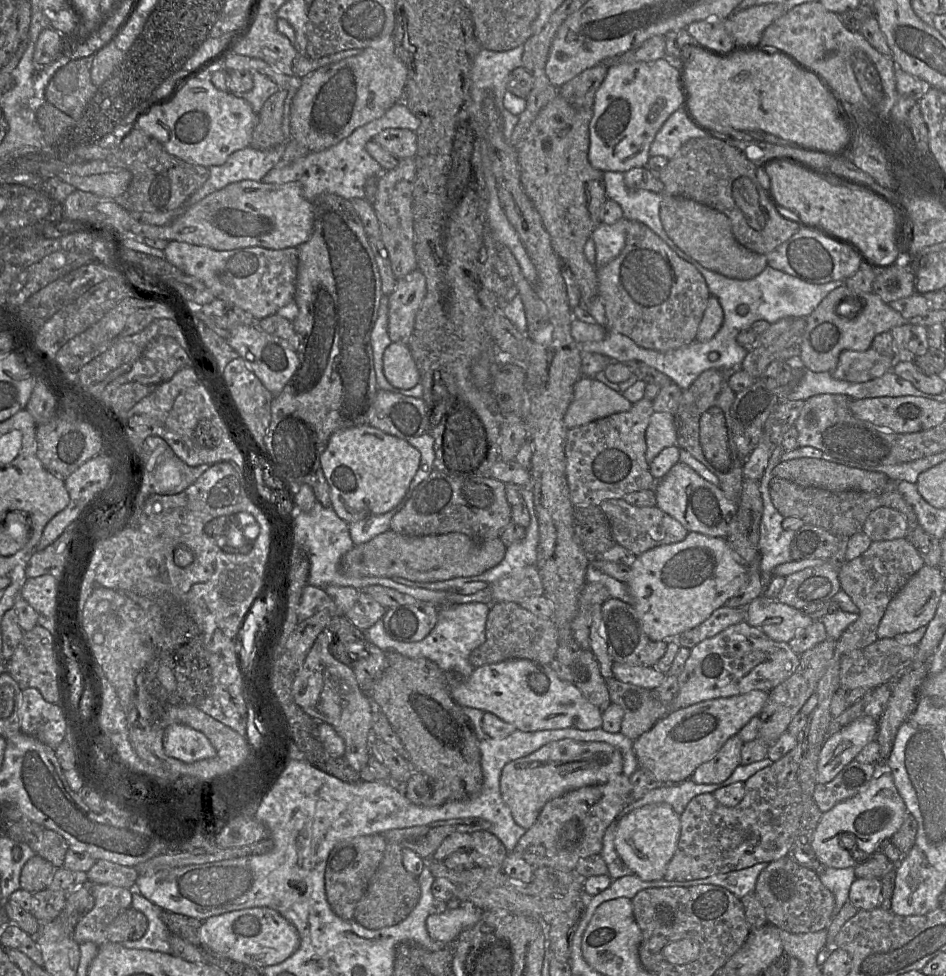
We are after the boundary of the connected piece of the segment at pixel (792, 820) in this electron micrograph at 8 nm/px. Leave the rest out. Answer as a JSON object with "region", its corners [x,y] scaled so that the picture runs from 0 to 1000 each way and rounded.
{"region":[[[844,761],[816,784],[799,791],[786,801],[788,816],[776,827],[761,824],[754,813],[735,816],[719,835],[719,859],[701,901],[705,903],[743,901],[758,895],[784,891],[805,883],[814,884],[831,878],[845,850],[849,834],[848,810],[842,795],[848,776],[848,763]]]}

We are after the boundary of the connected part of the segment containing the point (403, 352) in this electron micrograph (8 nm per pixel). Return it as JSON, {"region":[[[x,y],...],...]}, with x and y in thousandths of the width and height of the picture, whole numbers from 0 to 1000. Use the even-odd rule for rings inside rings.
{"region":[[[414,350],[405,363],[405,379],[419,398],[434,399],[444,391],[444,382],[432,353]]]}

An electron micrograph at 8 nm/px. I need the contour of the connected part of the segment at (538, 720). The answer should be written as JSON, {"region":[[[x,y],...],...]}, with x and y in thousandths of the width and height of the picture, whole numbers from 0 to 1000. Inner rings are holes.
{"region":[[[538,675],[502,684],[495,697],[477,705],[477,713],[486,724],[520,731],[552,750],[597,746],[623,749],[636,744],[637,730],[622,719],[606,700],[592,697],[580,681],[557,675]]]}

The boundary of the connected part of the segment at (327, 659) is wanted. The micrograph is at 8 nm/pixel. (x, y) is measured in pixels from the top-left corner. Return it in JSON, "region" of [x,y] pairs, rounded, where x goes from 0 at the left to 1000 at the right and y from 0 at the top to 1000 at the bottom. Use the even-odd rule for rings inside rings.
{"region":[[[346,643],[337,650],[328,668],[326,669],[318,686],[309,702],[309,712],[312,720],[335,740],[350,743],[356,752],[364,758],[365,772],[363,777],[376,790],[381,791],[389,784],[392,761],[393,735],[395,721],[391,714],[381,705],[373,685],[352,673],[349,662],[353,652]]]}

